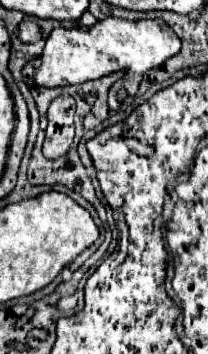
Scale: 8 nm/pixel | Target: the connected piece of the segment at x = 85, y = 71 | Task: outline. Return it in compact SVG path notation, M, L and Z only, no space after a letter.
M107 17L97 21L91 29L63 29L57 27L47 37L41 53L41 65L35 67L33 81L41 87L63 87L93 81L115 71L125 71L131 77L141 77L145 71L163 65L169 57L179 53L181 41L163 19L125 21Z

